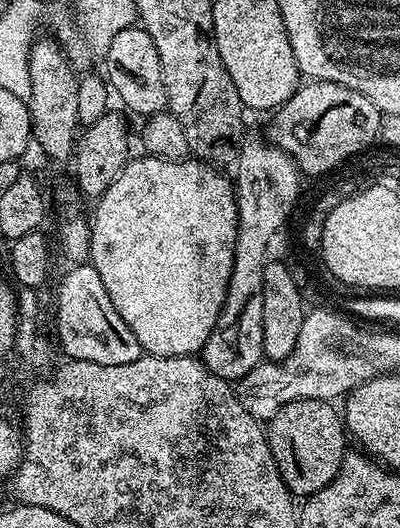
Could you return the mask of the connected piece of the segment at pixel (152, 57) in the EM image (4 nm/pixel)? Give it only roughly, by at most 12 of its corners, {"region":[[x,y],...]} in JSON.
{"region":[[142,26],[105,51],[112,95],[138,117],[166,107],[159,51]]}

